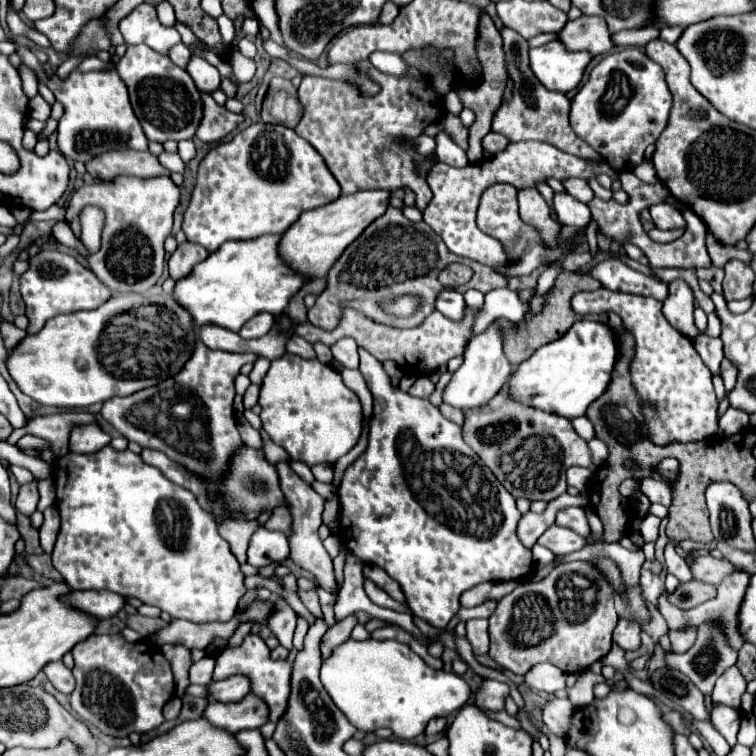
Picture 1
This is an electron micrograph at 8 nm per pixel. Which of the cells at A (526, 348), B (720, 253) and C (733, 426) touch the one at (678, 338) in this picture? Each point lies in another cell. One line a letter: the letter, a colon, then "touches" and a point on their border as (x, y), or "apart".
A: touches (577, 292)
B: apart
C: touches (717, 427)

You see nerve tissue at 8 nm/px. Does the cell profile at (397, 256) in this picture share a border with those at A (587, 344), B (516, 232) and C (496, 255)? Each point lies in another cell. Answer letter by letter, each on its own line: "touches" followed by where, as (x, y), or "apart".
A: apart
B: touches (503, 274)
C: touches (454, 252)

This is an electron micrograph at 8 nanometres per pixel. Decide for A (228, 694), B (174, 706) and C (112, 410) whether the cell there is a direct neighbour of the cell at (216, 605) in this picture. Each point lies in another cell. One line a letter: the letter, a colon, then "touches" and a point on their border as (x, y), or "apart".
A: apart
B: apart
C: touches (214, 518)

